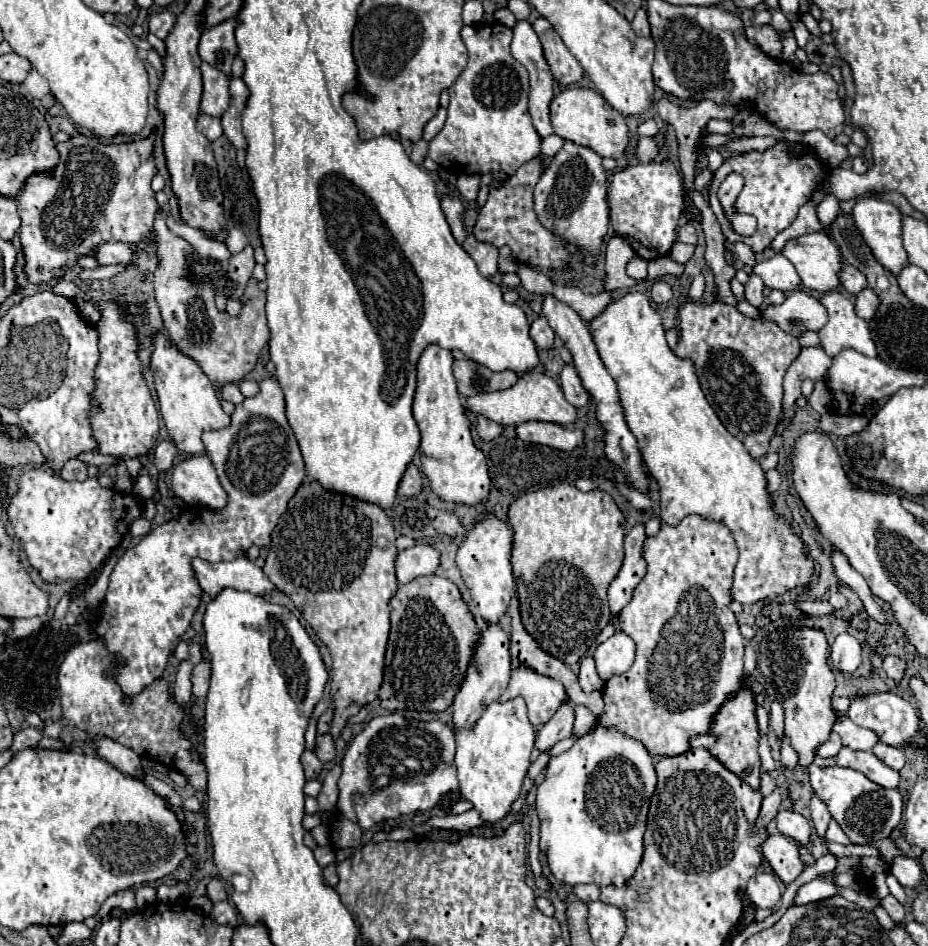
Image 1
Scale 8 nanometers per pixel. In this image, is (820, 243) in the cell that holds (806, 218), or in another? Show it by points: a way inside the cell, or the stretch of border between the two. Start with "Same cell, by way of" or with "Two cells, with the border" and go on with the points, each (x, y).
Two cells, with the border (780, 253), (780, 251), (783, 249), (784, 243), (787, 243), (789, 240), (798, 238), (799, 236), (804, 236), (805, 234), (812, 233), (828, 234)

